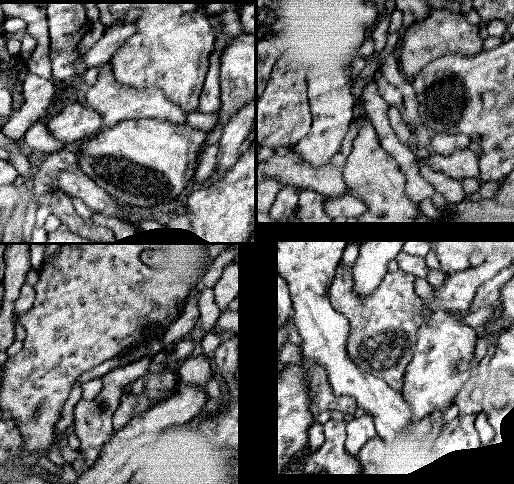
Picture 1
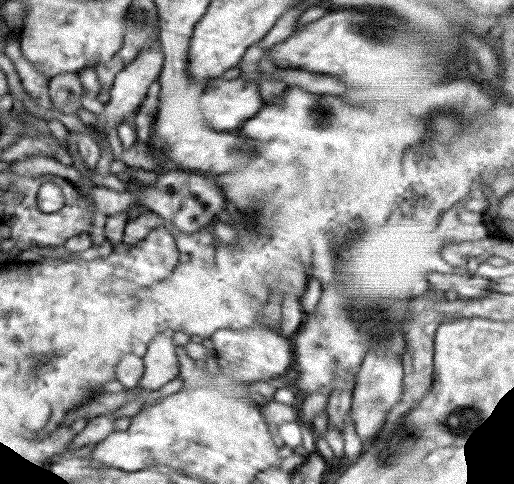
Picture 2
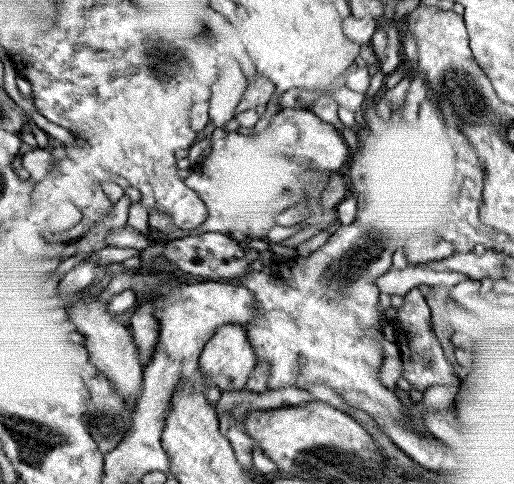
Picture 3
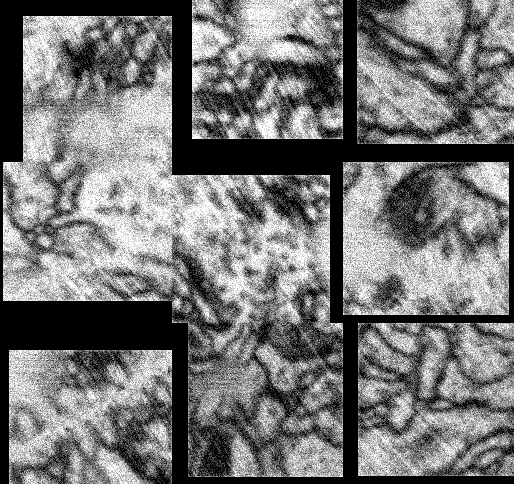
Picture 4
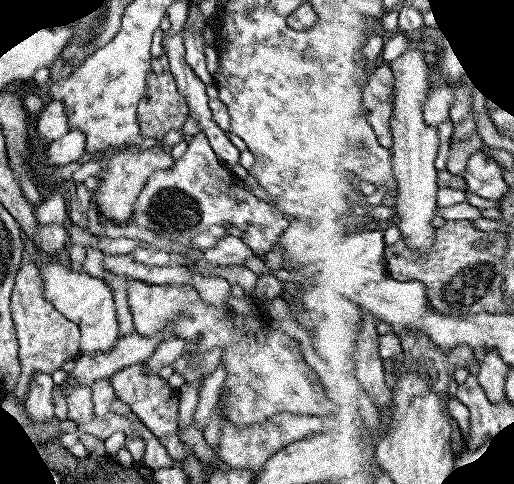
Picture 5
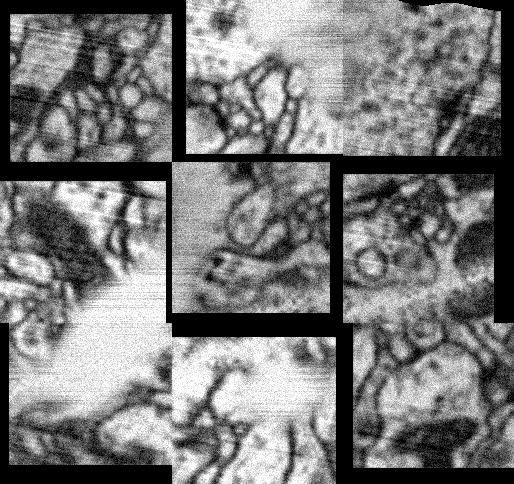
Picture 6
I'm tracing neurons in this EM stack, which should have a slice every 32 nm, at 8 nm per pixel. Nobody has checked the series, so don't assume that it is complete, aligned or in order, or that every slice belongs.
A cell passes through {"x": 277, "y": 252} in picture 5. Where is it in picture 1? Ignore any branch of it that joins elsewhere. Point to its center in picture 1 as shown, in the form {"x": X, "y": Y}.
{"x": 488, "y": 190}

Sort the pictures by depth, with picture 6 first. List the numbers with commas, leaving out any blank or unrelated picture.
6, 2, 3, 4, 1, 5

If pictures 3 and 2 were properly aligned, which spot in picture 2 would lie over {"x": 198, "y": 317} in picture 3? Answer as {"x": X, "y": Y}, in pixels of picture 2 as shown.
{"x": 183, "y": 130}

